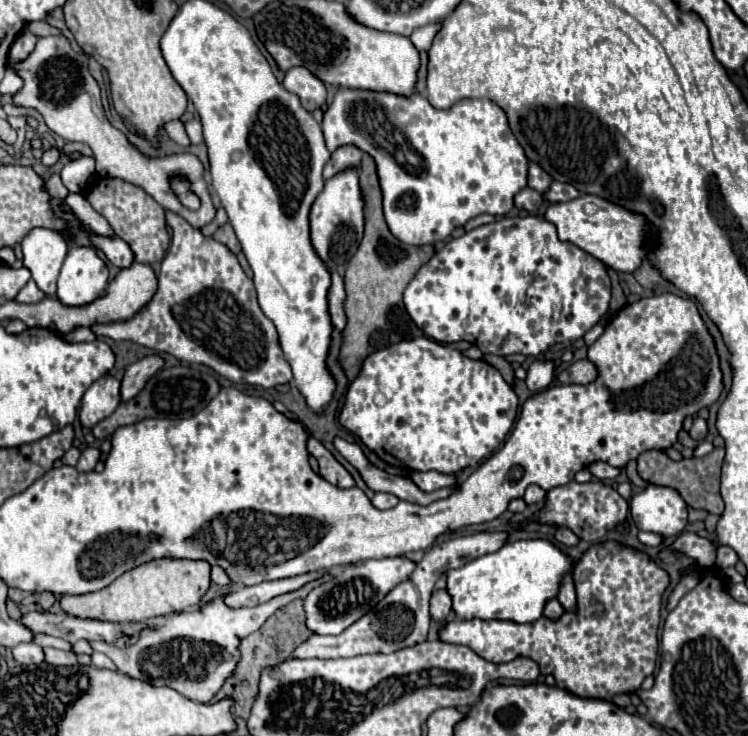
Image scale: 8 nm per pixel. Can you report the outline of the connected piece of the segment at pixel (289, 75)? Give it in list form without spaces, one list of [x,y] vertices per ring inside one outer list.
[[[295,67],[285,73],[283,87],[289,93],[295,93],[301,99],[301,105],[313,113],[315,109],[321,109],[327,101],[327,89],[323,81],[319,81],[309,69],[305,67]]]

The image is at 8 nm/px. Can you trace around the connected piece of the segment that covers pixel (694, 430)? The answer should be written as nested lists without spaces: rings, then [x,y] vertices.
[[[697,417],[697,419],[693,421],[693,427],[689,429],[689,435],[691,435],[695,441],[703,441],[705,435],[707,435],[707,423],[705,423],[705,419]]]

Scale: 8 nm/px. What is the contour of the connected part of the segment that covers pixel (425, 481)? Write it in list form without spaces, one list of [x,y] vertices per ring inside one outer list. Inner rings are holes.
[[[413,471],[411,479],[423,491],[435,491],[435,489],[441,489],[441,487],[453,487],[457,483],[457,475],[445,475],[445,473],[439,473],[439,471],[427,471],[427,473]]]

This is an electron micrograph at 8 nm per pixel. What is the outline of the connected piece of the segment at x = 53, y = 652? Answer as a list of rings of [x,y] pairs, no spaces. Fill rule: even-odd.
[[[45,647],[45,661],[51,665],[75,665],[75,653],[71,651],[61,651],[61,649],[53,649],[53,647]]]

